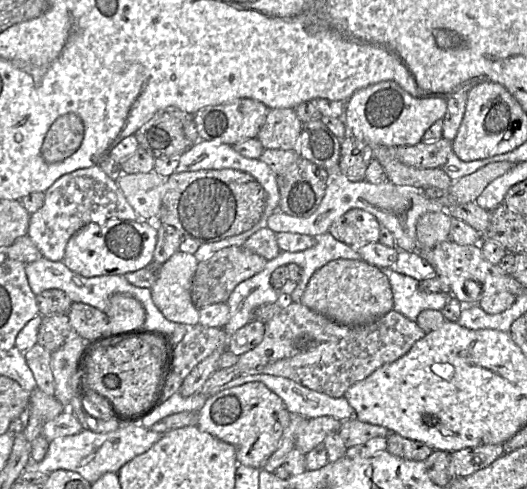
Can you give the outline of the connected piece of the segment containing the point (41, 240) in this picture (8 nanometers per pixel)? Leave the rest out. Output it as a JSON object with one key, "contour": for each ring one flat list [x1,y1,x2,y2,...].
{"contour":[[100,166,77,169,58,178,45,192,44,204,30,215,27,235,43,257,62,261,69,239,83,226,110,218,138,220,135,210,126,200,117,182,109,178]]}

